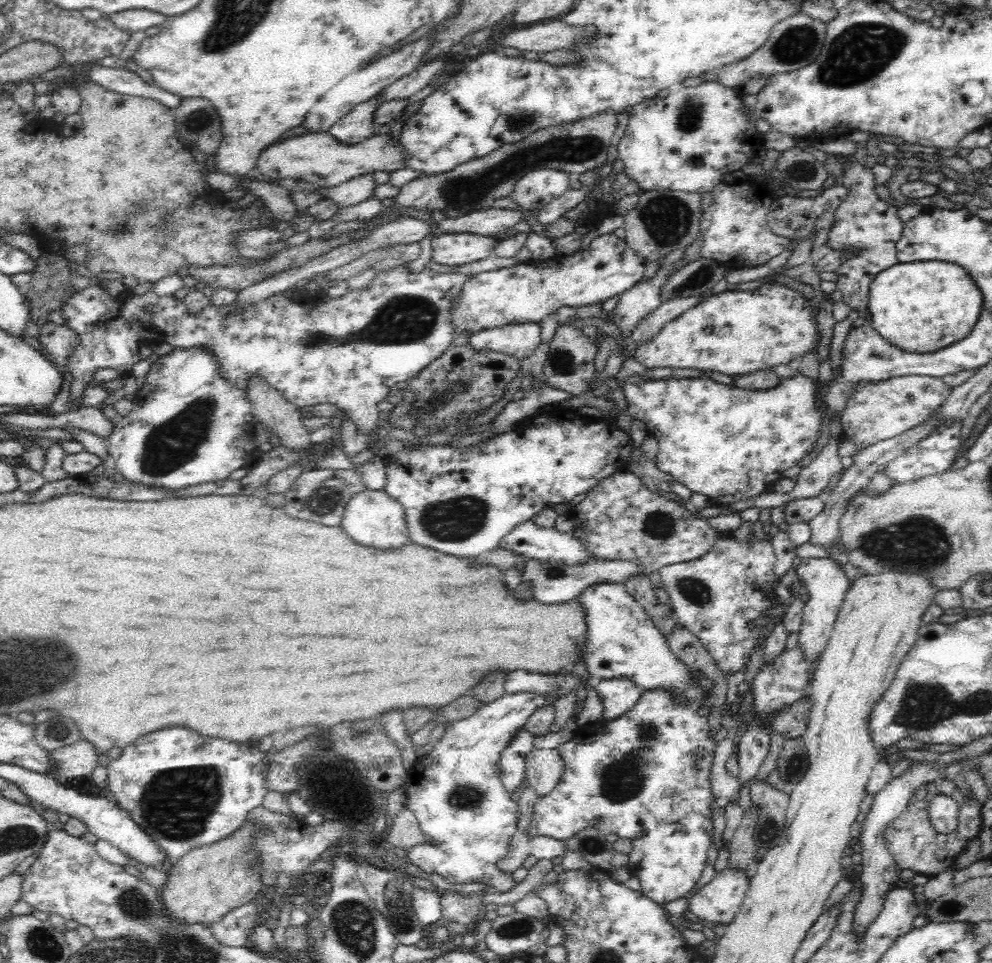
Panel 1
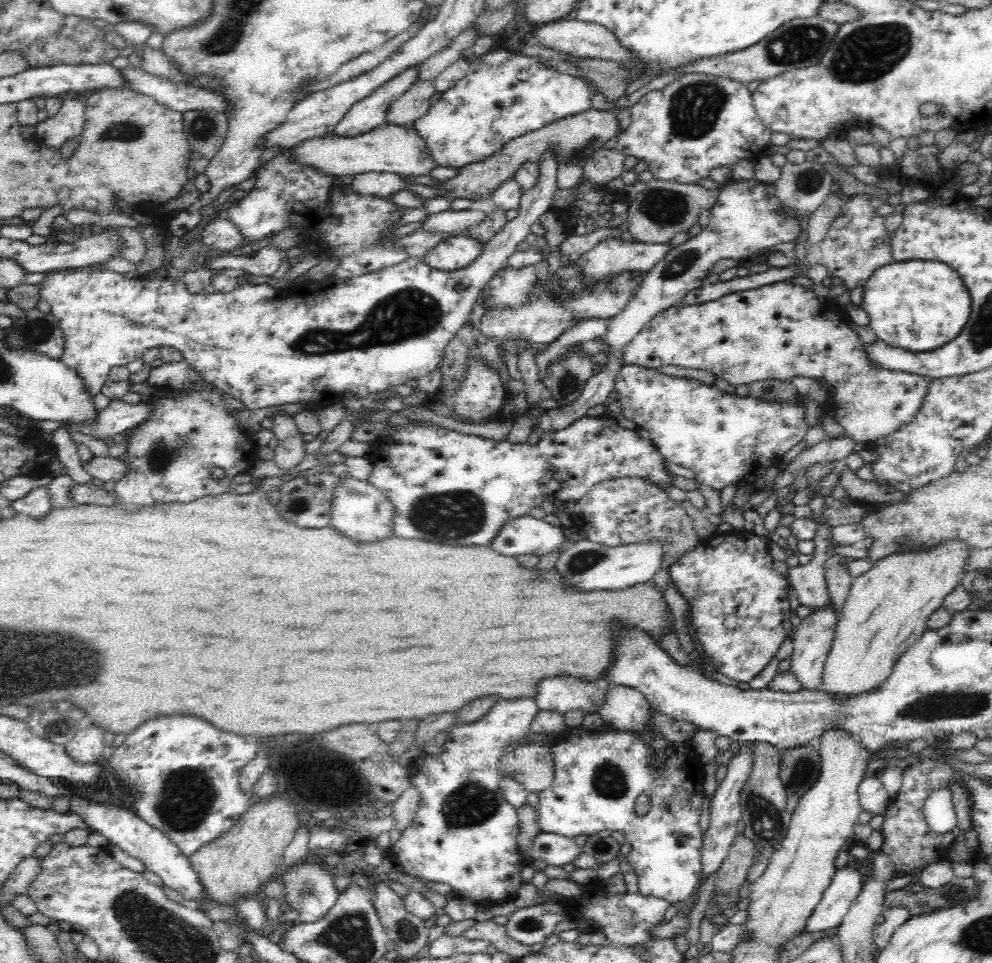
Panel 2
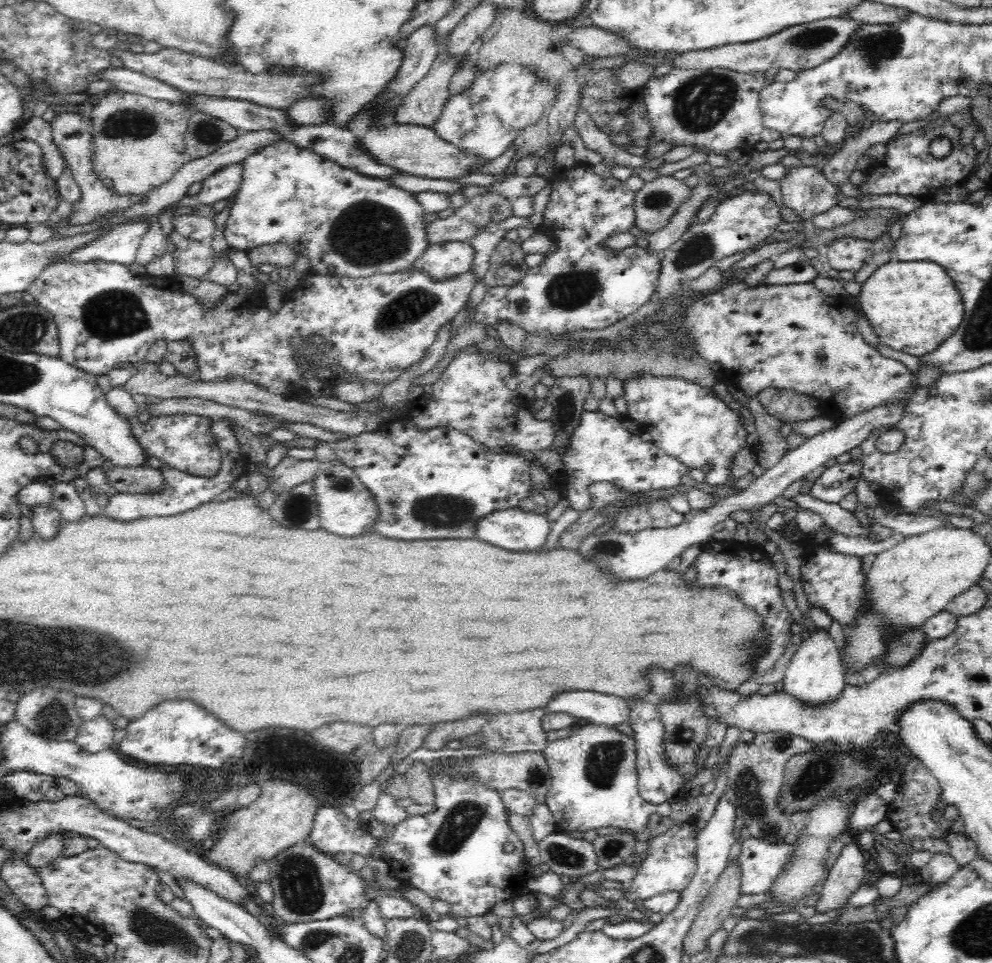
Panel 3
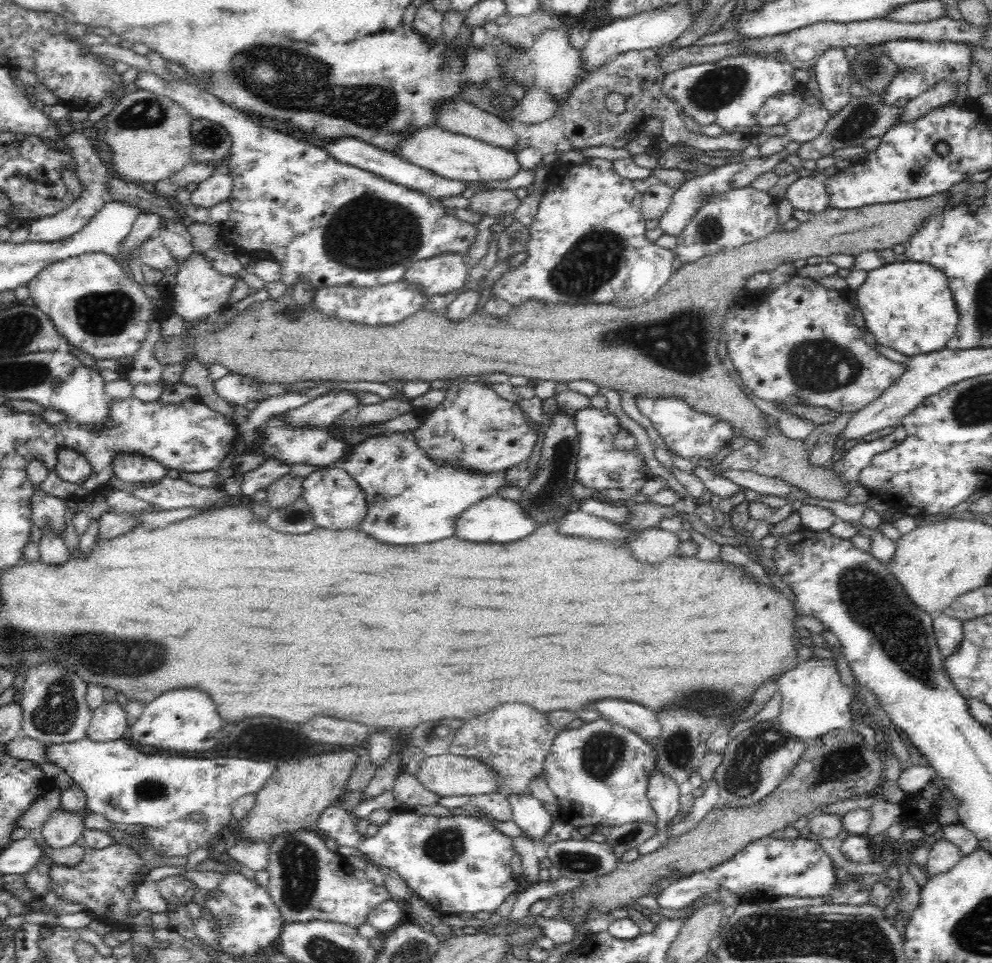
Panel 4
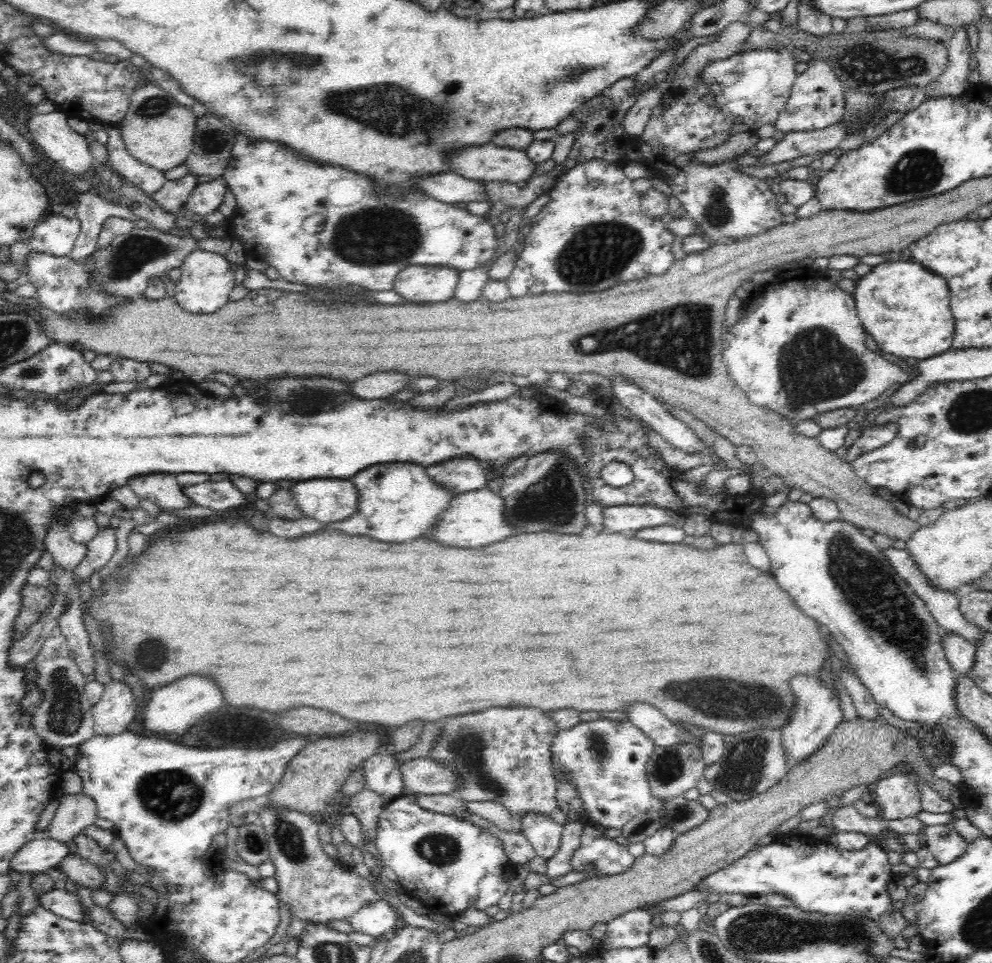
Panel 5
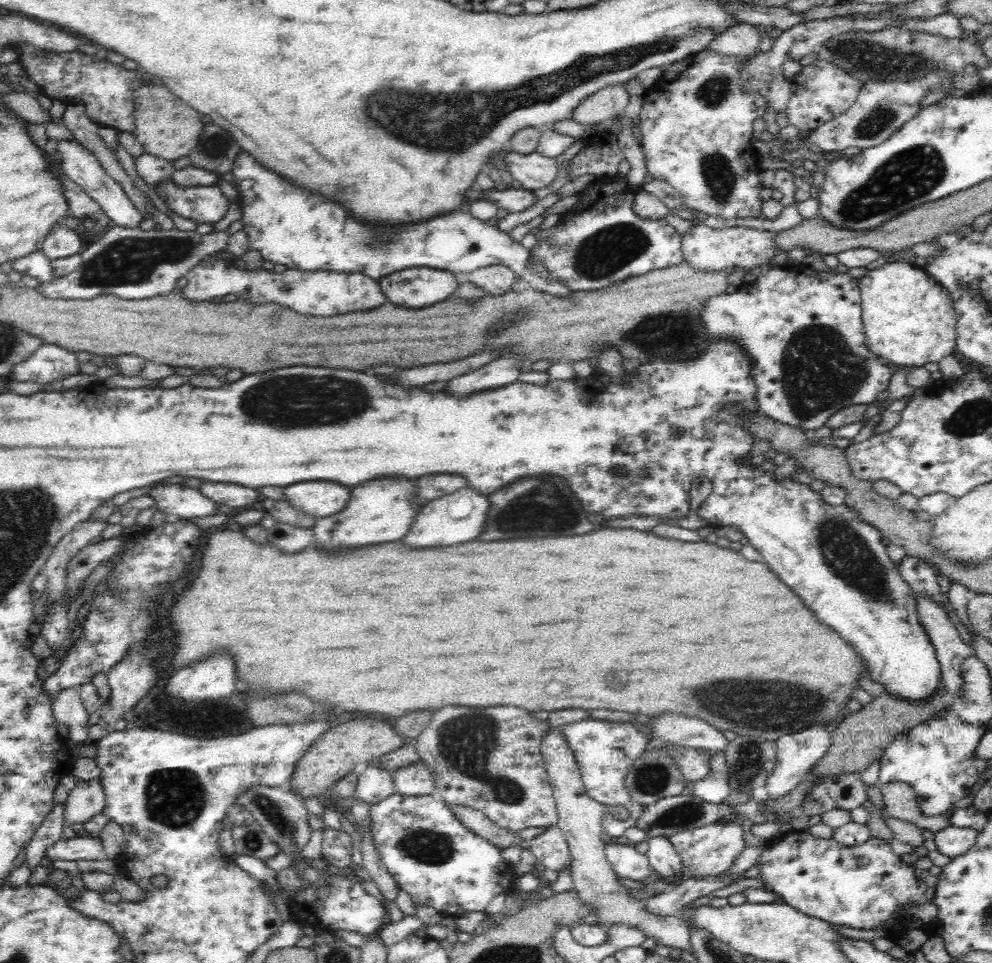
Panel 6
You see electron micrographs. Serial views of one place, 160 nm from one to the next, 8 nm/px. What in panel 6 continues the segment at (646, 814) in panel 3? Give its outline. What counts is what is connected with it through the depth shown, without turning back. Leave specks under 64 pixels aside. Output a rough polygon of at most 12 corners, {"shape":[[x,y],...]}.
{"shape":[[631,722],[562,728],[586,794],[608,808],[603,833],[623,836],[644,806],[625,778],[650,748]]}

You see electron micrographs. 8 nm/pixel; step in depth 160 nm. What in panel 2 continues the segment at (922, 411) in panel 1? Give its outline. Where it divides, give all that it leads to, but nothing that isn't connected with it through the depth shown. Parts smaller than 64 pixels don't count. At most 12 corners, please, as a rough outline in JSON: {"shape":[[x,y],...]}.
{"shape":[[789,282],[670,307],[624,348],[736,386],[826,378],[854,444],[929,383],[866,359],[834,300]]}

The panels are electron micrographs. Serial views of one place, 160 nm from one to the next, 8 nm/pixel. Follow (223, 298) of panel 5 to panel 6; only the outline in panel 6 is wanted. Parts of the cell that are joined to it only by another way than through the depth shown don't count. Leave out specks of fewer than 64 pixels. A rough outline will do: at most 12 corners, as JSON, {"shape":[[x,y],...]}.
{"shape":[[206,255],[179,294],[227,294],[315,317],[386,302],[364,274],[242,272]]}

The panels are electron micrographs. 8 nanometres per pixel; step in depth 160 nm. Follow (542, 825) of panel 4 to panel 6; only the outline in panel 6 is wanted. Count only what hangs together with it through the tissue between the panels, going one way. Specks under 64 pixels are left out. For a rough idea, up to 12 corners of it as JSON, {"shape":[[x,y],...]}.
{"shape":[[557,825],[544,828],[528,849],[552,872],[570,866]]}

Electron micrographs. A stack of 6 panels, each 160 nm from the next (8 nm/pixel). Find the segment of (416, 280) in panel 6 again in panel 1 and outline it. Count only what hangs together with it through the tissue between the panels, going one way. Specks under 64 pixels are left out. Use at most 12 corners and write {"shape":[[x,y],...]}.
{"shape":[[438,234],[436,264],[464,266],[491,256],[491,237]]}

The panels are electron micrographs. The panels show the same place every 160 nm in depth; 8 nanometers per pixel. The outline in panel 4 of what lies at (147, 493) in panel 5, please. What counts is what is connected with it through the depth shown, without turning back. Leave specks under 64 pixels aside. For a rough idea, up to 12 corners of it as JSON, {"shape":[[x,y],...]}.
{"shape":[[139,452],[112,456],[114,474],[130,484],[158,482],[166,468]]}

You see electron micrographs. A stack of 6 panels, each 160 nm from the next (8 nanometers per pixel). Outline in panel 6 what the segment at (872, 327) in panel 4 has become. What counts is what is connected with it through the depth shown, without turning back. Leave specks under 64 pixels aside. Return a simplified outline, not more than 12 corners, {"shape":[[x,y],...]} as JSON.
{"shape":[[908,261],[859,279],[872,354],[922,367],[955,353],[956,311],[914,298],[936,282]]}

